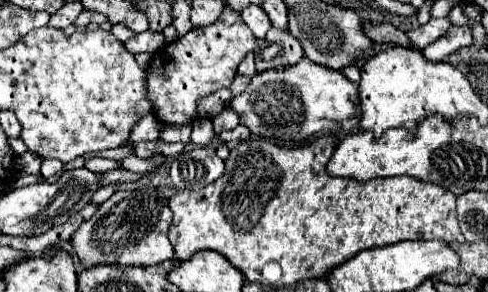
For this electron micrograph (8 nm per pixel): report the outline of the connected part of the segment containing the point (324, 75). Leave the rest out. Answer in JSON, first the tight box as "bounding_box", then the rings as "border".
{"bounding_box":[231,56,361,144],"border":[[[305,56],[291,68],[255,74],[247,90],[231,100],[231,108],[241,116],[241,124],[245,124],[251,134],[295,144],[305,142],[319,132],[357,134],[357,124],[361,122],[357,84],[339,70],[313,64]]]}

